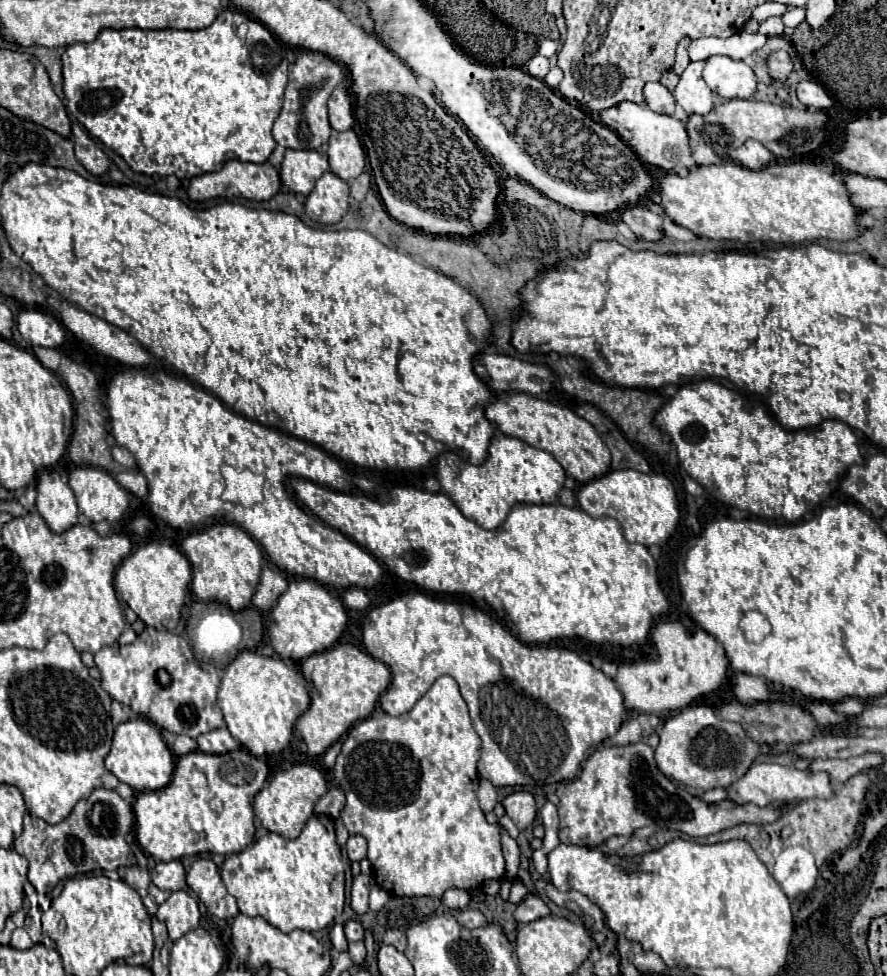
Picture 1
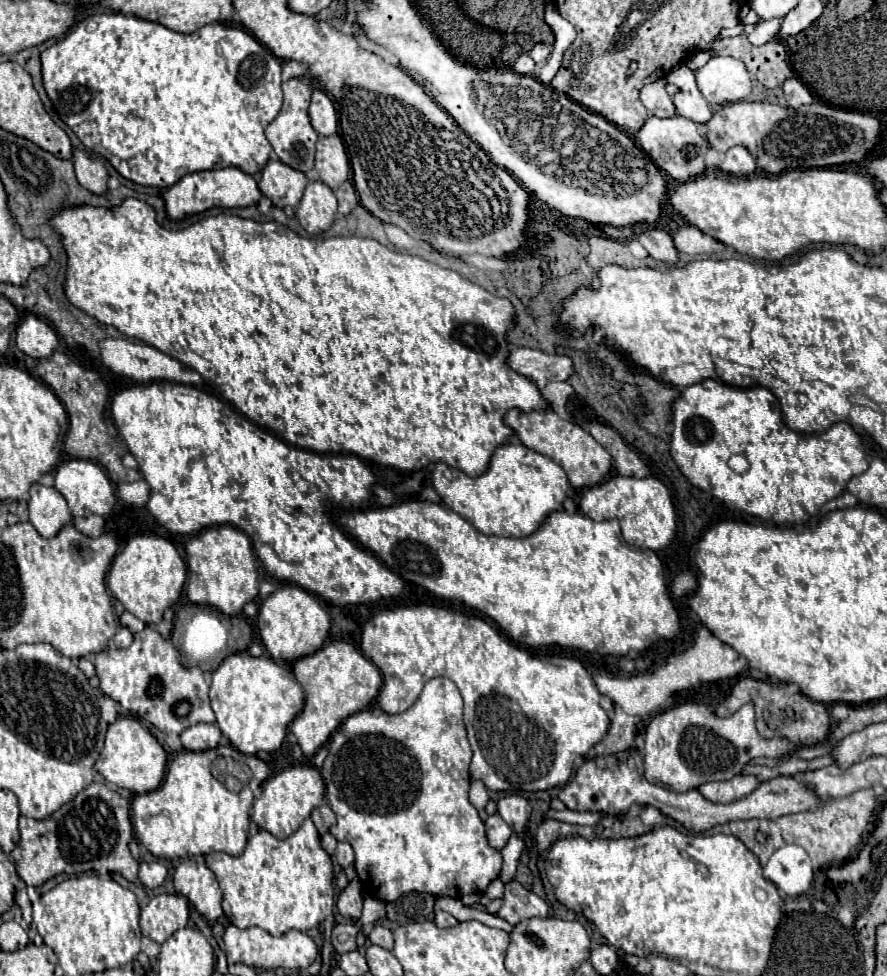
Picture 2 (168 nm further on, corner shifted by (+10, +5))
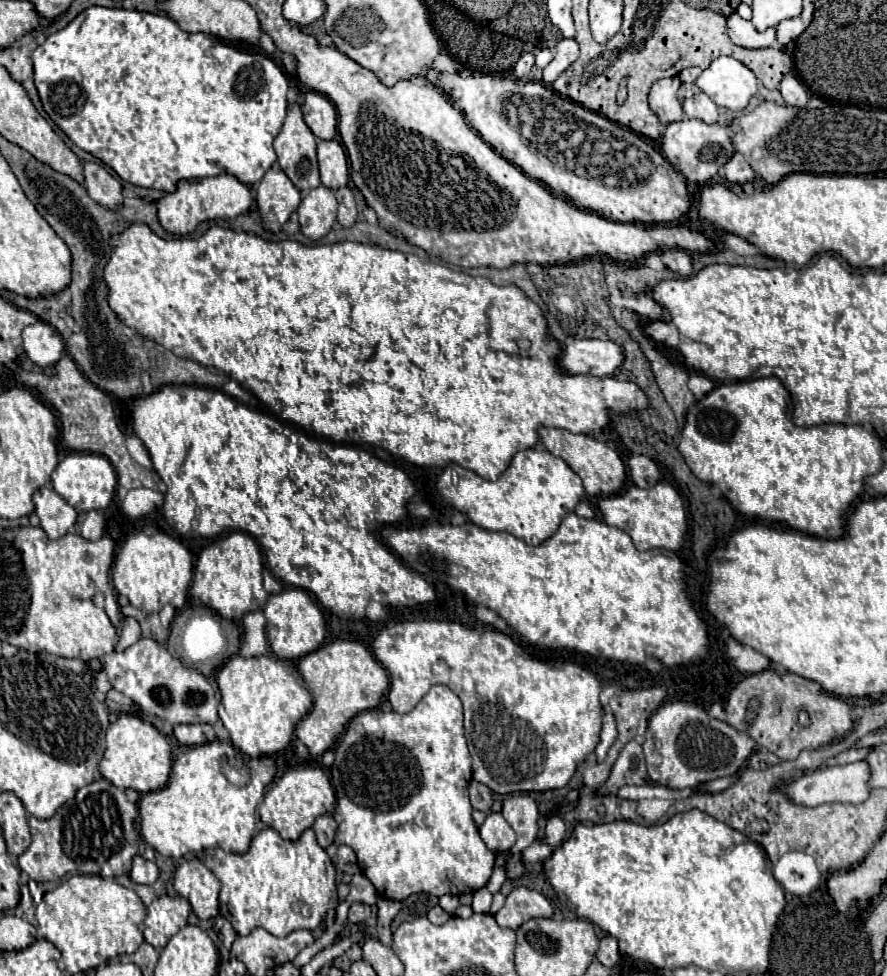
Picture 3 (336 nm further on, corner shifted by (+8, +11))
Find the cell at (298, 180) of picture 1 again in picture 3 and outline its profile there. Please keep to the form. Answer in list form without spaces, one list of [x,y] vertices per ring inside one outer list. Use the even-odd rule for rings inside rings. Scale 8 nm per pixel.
[[[272,167],[258,183],[256,203],[262,217],[262,227],[278,233],[298,209],[300,193],[294,189],[294,183],[286,177],[286,173],[282,173],[278,167]]]

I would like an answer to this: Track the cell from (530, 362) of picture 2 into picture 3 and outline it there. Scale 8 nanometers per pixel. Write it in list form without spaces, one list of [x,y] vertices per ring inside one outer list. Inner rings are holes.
[[[576,339],[564,347],[560,365],[572,375],[606,377],[624,363],[624,349],[614,341]]]

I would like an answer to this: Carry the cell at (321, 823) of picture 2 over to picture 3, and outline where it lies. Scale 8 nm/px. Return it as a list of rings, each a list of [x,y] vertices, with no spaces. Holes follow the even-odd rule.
[[[322,815],[316,819],[314,823],[314,833],[316,833],[316,839],[318,839],[318,845],[322,849],[326,849],[328,845],[334,843],[334,835],[336,835],[336,821],[332,815]]]

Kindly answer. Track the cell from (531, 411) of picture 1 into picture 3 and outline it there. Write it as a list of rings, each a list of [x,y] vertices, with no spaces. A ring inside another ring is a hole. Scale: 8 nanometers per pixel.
[[[540,429],[540,443],[544,449],[548,449],[552,455],[564,459],[574,473],[580,475],[584,481],[584,489],[588,497],[610,497],[620,493],[628,483],[626,465],[620,459],[620,455],[612,449],[608,449],[602,441],[596,441],[586,435],[576,435],[566,429]]]

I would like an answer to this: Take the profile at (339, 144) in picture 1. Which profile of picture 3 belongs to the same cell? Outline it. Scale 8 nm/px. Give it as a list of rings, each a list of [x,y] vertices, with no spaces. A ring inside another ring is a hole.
[[[336,139],[318,141],[318,165],[324,187],[336,191],[348,183],[346,153]]]

